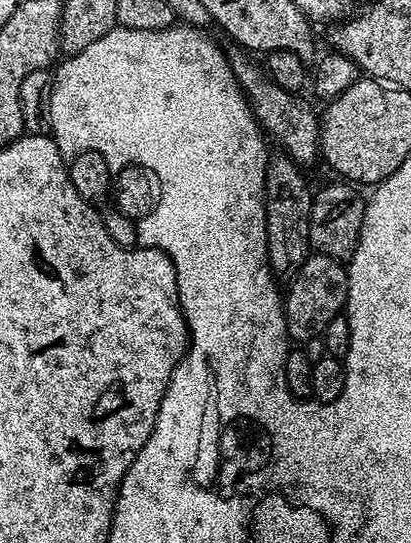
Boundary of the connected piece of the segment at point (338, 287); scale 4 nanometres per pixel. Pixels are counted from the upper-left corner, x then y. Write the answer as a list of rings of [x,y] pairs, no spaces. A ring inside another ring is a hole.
[[[311,253],[290,280],[291,288],[285,291],[287,334],[296,344],[307,345],[310,339],[318,340],[327,330],[333,317],[344,314],[347,305],[348,268],[328,255]]]

